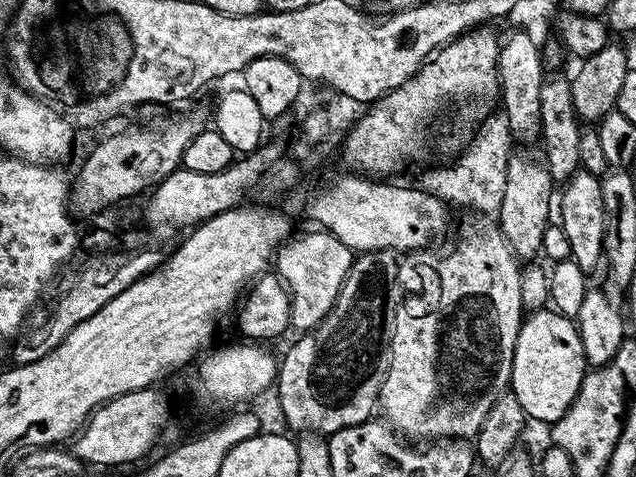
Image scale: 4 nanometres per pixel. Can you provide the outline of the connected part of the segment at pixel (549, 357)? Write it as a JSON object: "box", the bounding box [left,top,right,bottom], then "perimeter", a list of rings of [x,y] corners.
{"box":[509,309,587,425],"perimeter":[[[553,309],[537,310],[523,318],[512,357],[509,390],[514,393],[526,417],[539,419],[546,425],[564,417],[587,370],[584,345],[573,318]]]}

